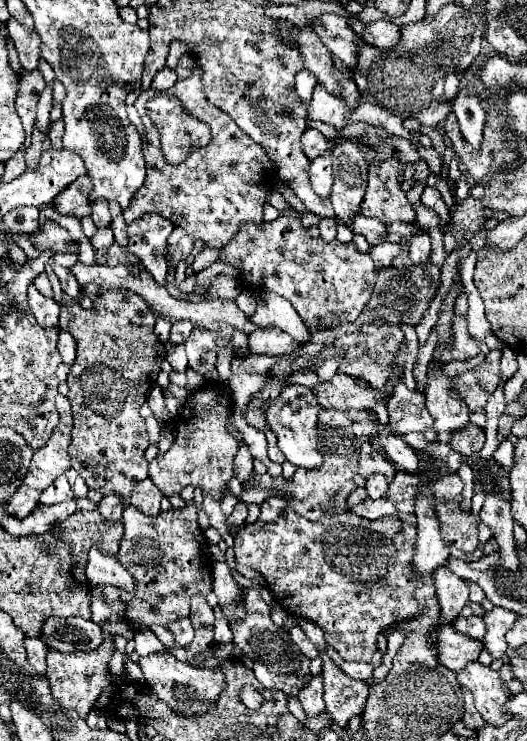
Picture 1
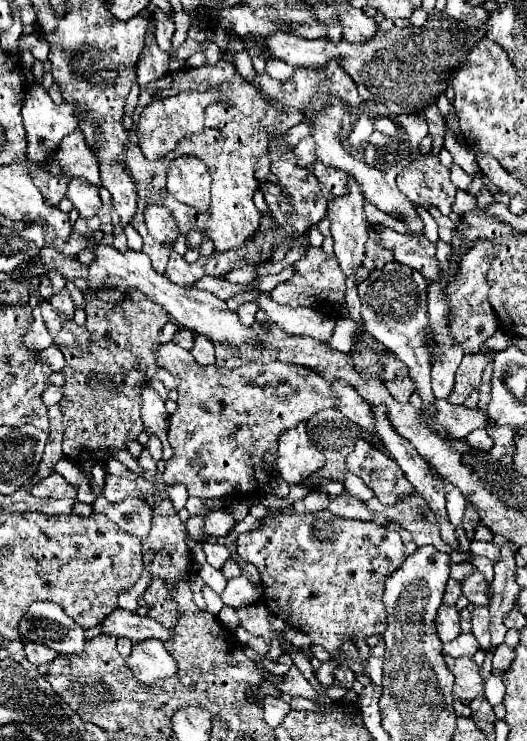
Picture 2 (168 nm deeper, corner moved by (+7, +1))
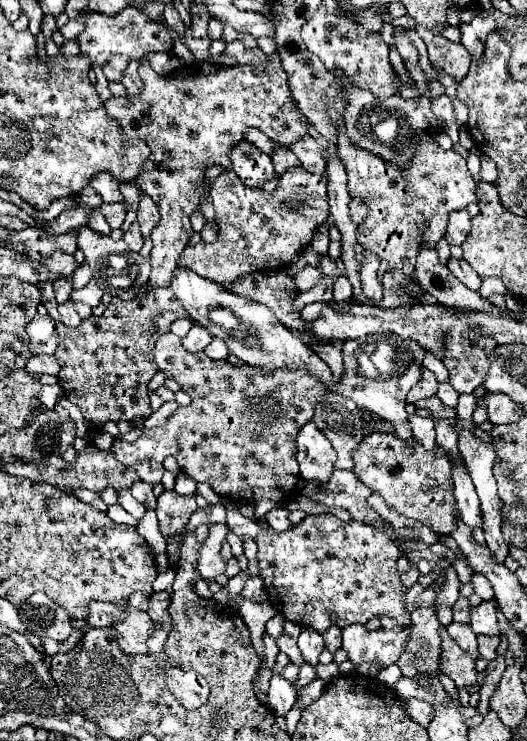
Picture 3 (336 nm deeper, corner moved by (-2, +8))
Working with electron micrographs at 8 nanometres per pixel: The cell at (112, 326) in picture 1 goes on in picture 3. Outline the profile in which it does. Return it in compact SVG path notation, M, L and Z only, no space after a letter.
M51 281L38 284L41 302L47 312L57 322L59 348L55 356L61 362L59 386L69 402L73 402L85 418L89 430L99 432L107 422L137 422L153 414L147 384L157 372L157 364L151 356L155 340L169 330L171 322L177 318L187 318L187 310L175 300L169 286L147 286L145 296L133 300L113 300L101 316L91 316L83 320L77 328L65 326L57 312L57 302Z

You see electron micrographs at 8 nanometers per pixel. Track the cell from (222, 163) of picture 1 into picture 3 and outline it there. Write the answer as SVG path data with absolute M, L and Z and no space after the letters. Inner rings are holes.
M269 56L269 68L265 74L253 74L247 66L223 66L211 62L195 61L176 69L172 74L155 74L151 68L143 68L141 78L145 90L139 98L109 98L105 102L107 116L119 120L119 132L123 140L143 138L151 150L143 170L131 178L139 190L153 198L159 208L159 222L151 232L151 286L169 286L171 272L177 268L179 254L189 246L193 234L189 216L201 210L201 202L209 196L213 180L231 170L229 150L245 140L249 126L265 132L281 145L290 145L309 134L303 122L289 86L287 72L279 62L279 56ZM195 102L195 108L187 108Z

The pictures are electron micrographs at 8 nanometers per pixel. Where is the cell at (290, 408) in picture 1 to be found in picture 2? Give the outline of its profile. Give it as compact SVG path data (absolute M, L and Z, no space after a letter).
M300 423L296 429L284 431L278 441L278 475L290 485L302 485L324 465L324 455L308 439L306 425Z

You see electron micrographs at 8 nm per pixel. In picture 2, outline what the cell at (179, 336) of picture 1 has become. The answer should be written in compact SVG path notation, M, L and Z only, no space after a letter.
M180 329L176 335L174 335L174 343L184 347L184 349L190 349L194 345L194 333L192 331L186 331L186 329Z

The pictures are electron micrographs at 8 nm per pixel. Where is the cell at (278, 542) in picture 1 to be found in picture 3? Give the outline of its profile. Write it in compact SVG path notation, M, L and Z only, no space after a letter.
M229 501L224 505L229 529L241 540L249 537L257 542L257 560L269 602L287 620L309 626L319 634L333 624L331 618L335 618L339 628L365 624L371 616L389 616L401 626L409 624L401 602L405 586L397 572L401 552L387 534L355 520L343 522L333 514L307 516L289 530L275 532L244 517L236 503Z

